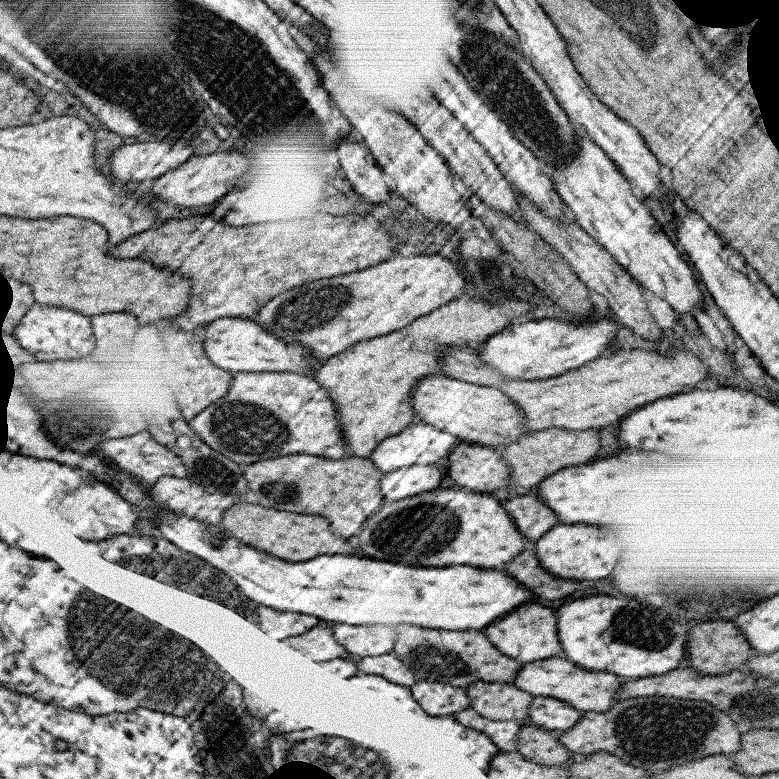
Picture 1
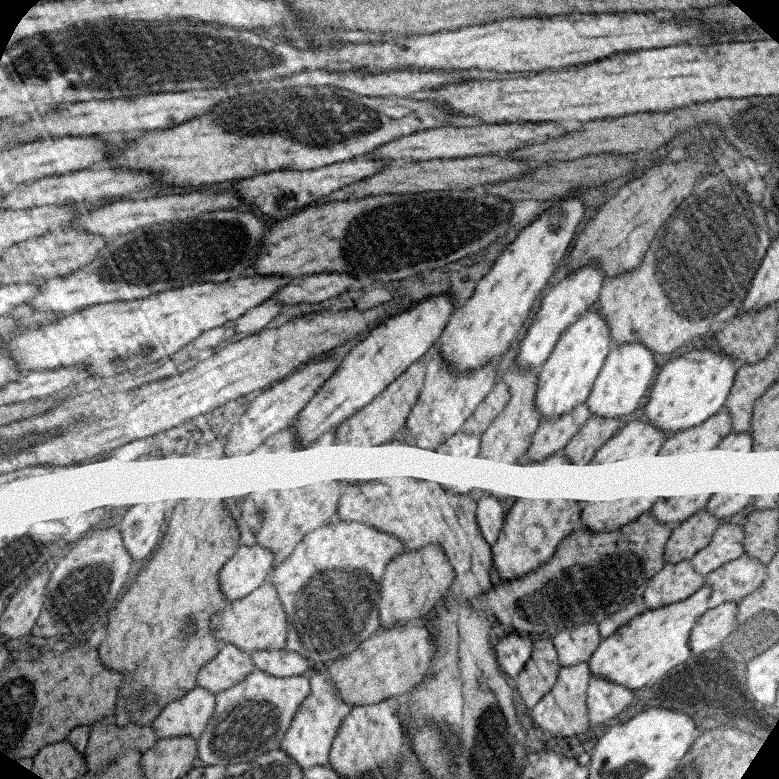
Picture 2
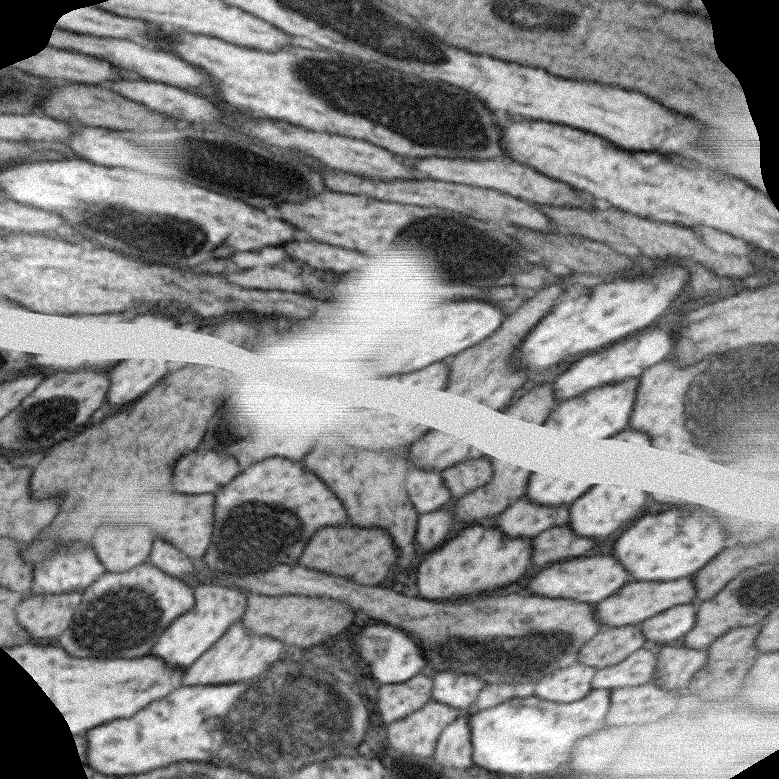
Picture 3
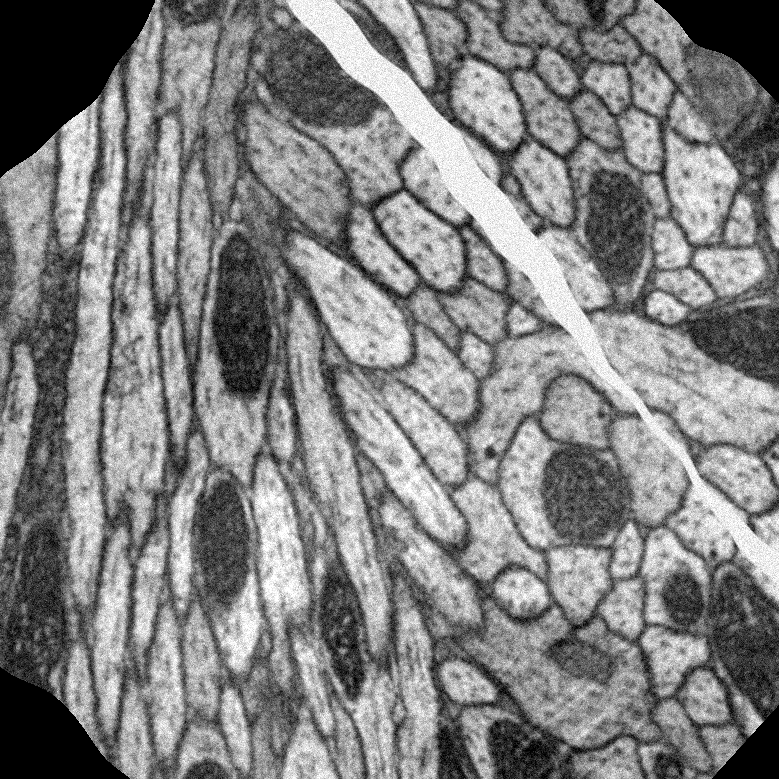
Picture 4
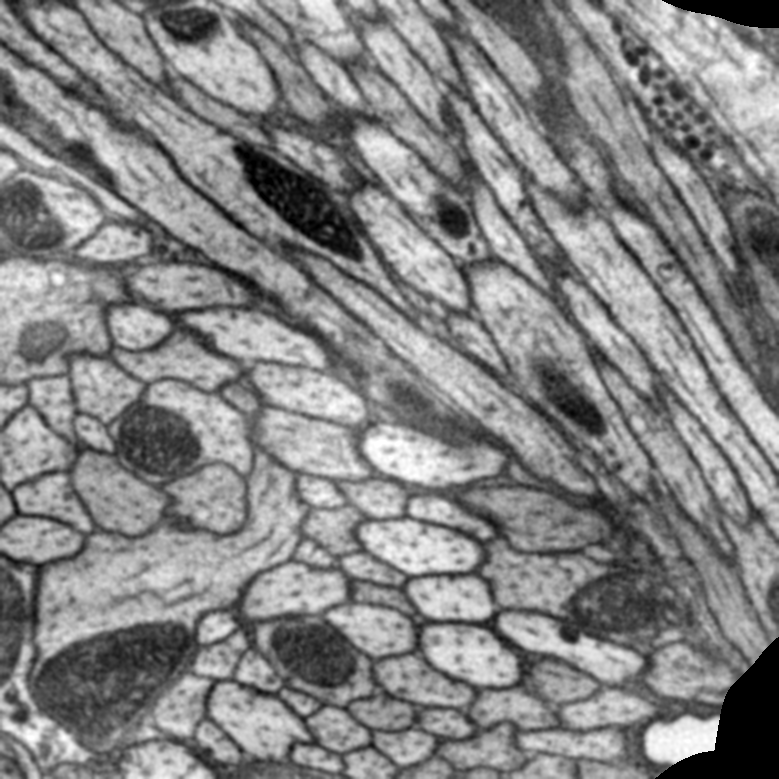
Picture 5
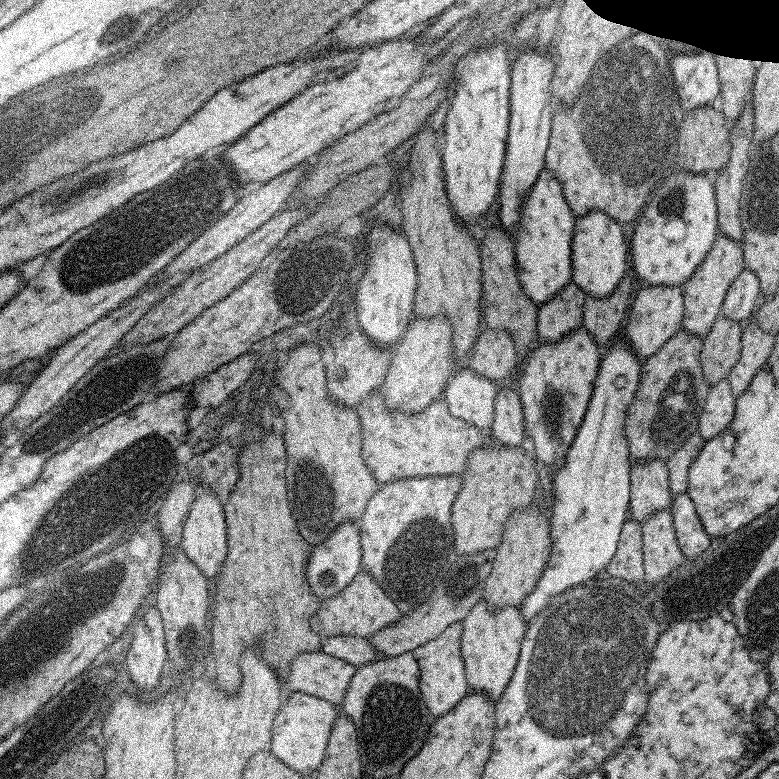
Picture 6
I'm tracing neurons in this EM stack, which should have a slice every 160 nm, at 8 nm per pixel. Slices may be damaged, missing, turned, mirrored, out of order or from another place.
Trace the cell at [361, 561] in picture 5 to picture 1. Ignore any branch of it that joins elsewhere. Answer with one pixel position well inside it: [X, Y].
[531, 517]

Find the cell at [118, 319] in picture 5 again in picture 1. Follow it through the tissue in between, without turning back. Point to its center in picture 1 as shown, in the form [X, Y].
[237, 345]

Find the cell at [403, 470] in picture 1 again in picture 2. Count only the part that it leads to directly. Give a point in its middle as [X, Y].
[490, 514]

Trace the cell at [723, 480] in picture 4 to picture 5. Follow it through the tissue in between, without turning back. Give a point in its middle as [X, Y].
[33, 541]

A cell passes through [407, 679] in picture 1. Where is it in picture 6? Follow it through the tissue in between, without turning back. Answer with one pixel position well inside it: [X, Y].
[679, 464]

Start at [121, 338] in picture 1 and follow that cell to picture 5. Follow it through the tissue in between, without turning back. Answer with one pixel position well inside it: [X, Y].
[52, 396]

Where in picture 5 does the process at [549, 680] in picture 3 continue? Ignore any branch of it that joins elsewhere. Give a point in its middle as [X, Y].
[332, 727]

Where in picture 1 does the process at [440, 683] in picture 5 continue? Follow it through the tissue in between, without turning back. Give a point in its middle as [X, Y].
[589, 692]

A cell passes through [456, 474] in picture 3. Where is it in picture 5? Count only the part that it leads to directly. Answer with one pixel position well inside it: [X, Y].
[375, 498]

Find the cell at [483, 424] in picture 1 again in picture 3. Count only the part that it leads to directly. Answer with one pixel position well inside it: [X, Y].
[384, 427]

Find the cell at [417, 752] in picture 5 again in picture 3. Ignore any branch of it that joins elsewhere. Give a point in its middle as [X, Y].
[635, 670]

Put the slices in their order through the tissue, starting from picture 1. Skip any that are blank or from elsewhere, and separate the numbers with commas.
1, 6, 3, 2, 4, 5

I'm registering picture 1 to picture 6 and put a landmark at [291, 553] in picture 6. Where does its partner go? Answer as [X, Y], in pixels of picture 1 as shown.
[223, 302]

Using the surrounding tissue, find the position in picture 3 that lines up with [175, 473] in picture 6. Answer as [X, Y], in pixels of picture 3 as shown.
[193, 260]

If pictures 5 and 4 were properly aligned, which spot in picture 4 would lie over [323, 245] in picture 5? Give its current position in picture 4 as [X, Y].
[339, 553]

